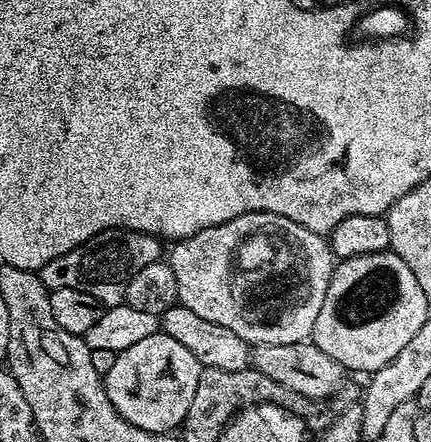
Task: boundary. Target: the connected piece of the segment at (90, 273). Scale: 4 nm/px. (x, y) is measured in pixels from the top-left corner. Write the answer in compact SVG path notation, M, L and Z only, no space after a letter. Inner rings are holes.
M107 228L94 234L94 238L74 246L74 250L58 254L58 258L50 258L50 262L40 268L38 275L50 290L86 290L86 294L94 294L94 298L98 298L105 309L110 309L124 303L126 286L130 286L130 278L134 278L138 270L161 259L160 244L161 237L151 236L149 232Z

